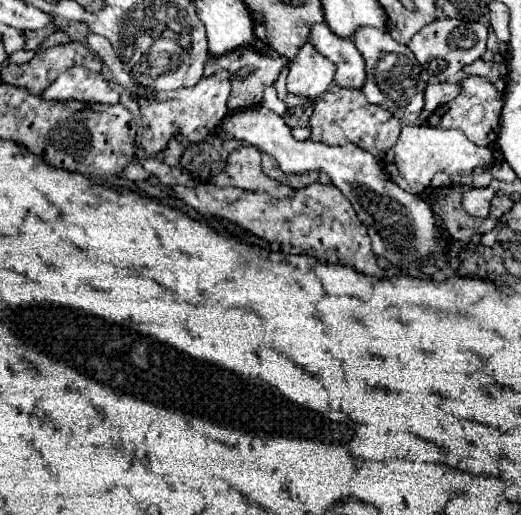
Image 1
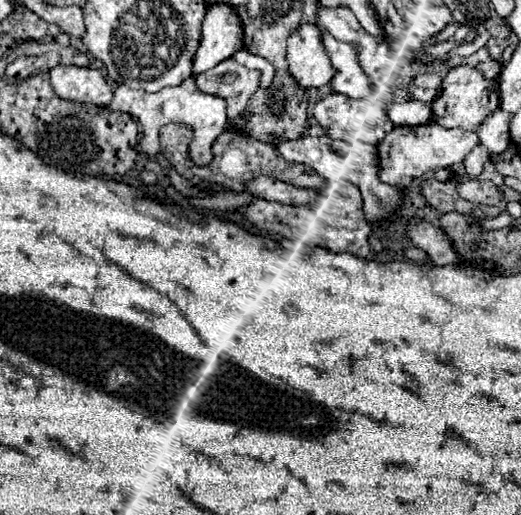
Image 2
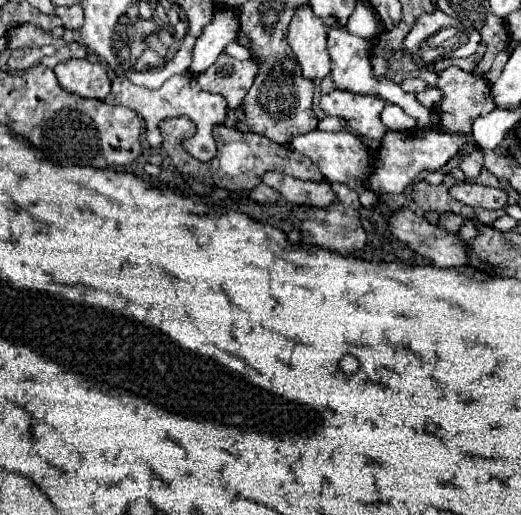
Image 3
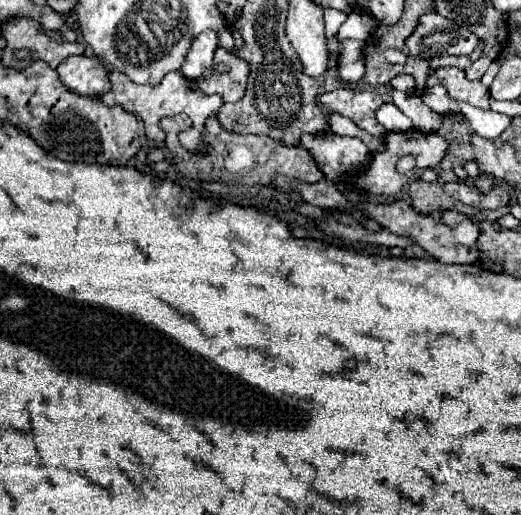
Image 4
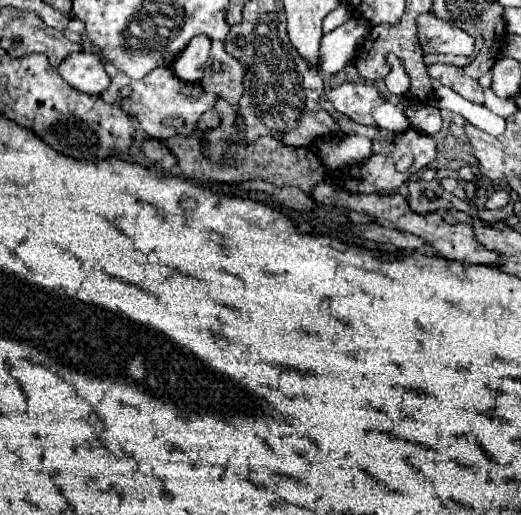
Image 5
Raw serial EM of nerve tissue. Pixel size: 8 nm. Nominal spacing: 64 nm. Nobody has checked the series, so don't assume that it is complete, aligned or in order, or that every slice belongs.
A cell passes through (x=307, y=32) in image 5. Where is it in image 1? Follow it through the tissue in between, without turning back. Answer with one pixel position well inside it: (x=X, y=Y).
(x=310, y=75)

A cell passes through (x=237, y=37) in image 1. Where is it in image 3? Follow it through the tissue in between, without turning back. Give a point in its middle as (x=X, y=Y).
(x=223, y=29)

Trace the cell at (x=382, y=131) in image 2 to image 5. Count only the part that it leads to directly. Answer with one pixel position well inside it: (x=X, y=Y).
(x=357, y=101)

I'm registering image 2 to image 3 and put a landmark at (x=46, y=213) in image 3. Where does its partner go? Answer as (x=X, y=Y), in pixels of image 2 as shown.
(x=44, y=218)

